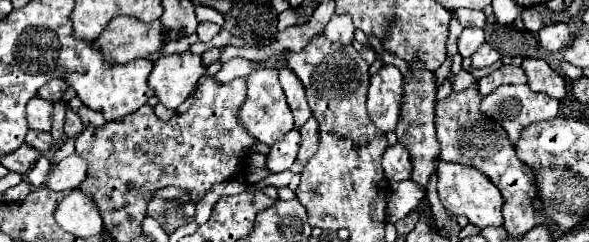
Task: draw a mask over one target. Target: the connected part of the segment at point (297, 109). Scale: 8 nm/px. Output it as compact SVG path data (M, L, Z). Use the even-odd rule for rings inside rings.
M283 67L279 71L279 81L281 81L281 87L283 87L285 95L287 95L287 103L289 103L291 111L293 111L293 115L295 115L295 125L301 127L307 121L309 113L311 113L311 109L307 105L305 87L299 81L299 77L293 77L293 73L287 67Z

